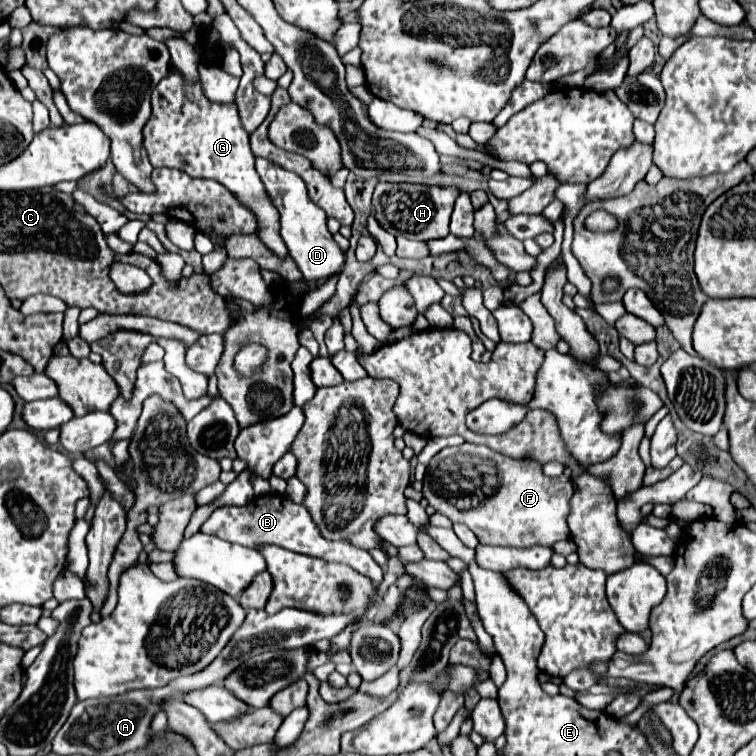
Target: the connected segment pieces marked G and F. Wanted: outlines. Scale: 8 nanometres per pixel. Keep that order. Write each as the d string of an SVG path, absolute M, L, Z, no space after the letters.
M171 69L169 75L155 87L153 95L151 95L151 117L147 121L147 125L143 127L143 147L149 155L149 161L153 167L173 167L179 171L185 171L191 177L199 177L199 179L213 179L221 185L225 185L237 199L241 205L245 205L257 219L257 237L259 241L271 251L275 253L279 259L289 257L287 253L287 245L281 239L279 233L279 211L275 209L271 197L265 191L263 181L259 179L257 171L255 171L255 155L251 153L249 147L249 135L241 129L241 121L237 115L237 105L235 103L211 103L203 91L201 85L187 85L183 81L183 77Z
M463 443L439 451L425 473L423 495L427 503L449 517L453 523L467 525L479 543L501 547L551 547L557 541L569 539L565 517L573 495L571 479L543 477L541 463L523 465L513 457L503 457L487 445Z

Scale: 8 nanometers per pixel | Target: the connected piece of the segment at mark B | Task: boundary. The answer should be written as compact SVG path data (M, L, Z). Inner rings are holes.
M271 493L271 495L255 497L251 503L243 505L243 507L235 507L235 505L217 507L211 513L211 517L203 523L201 531L207 535L217 535L221 539L227 539L231 543L241 543L241 545L253 547L253 549L261 543L271 543L271 545L285 547L289 551L315 555L315 557L335 561L335 563L347 563L349 567L355 567L361 575L369 577L371 581L375 581L375 583L383 581L383 569L373 561L373 557L367 551L355 549L355 547L351 547L351 543L345 543L345 541L323 539L319 533L319 527L311 519L309 511L303 505L293 503L285 495Z

